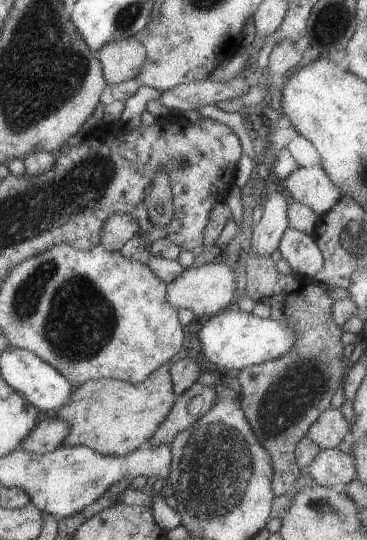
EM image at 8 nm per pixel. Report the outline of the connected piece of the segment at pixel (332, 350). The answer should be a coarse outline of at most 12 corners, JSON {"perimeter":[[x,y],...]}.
{"perimeter":[[244,250],[244,289],[297,335],[235,373],[242,413],[294,491],[296,442],[343,383],[326,287]]}

